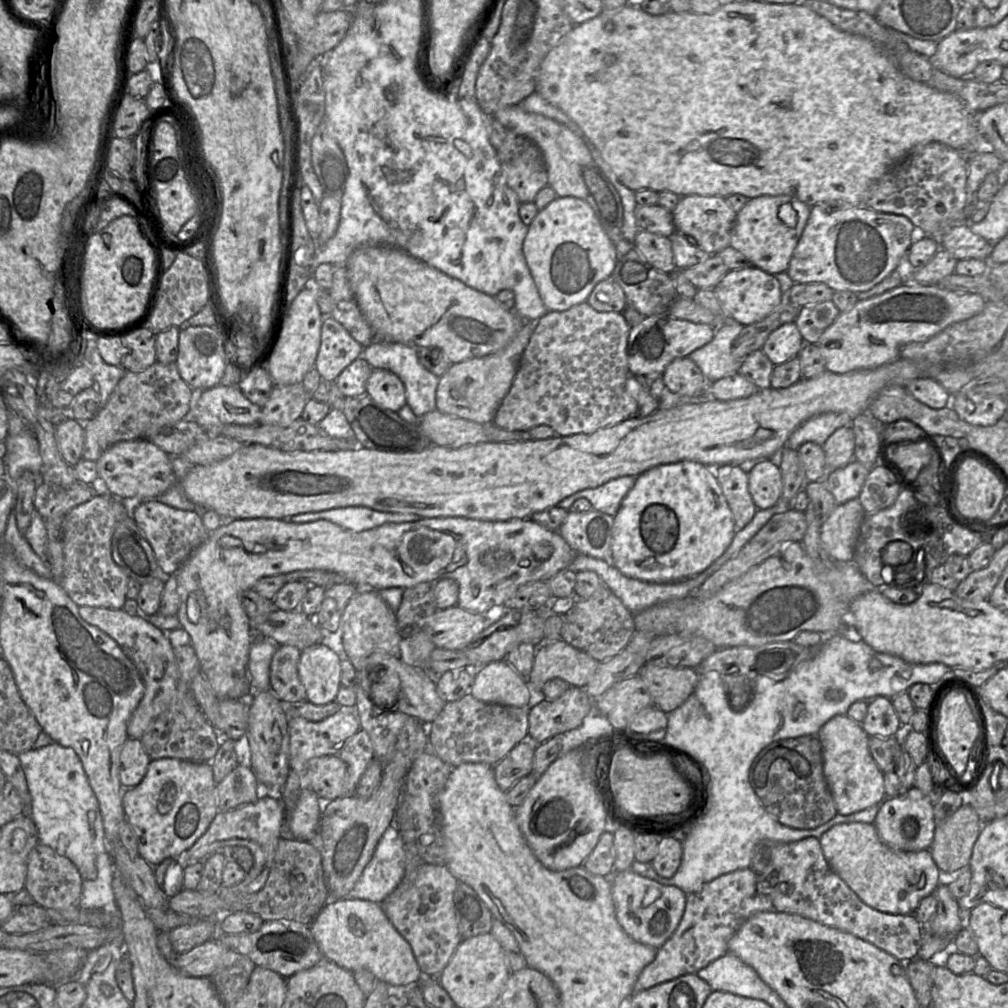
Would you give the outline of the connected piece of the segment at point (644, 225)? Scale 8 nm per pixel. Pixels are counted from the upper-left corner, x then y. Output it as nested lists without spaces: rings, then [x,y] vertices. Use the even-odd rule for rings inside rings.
[[[637,205],[635,218],[640,230],[670,237],[675,231],[672,211],[659,205]]]

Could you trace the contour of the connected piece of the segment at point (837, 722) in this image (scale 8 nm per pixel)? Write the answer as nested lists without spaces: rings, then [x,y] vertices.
[[[836,715],[817,733],[822,746],[823,773],[831,792],[837,814],[849,815],[880,805],[885,796],[883,772],[868,748],[868,735],[861,724],[847,715]]]

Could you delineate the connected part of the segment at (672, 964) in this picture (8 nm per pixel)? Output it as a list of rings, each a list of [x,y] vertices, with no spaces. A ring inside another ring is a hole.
[[[749,867],[721,875],[706,883],[699,891],[687,895],[678,927],[657,949],[655,959],[641,971],[633,993],[686,974],[696,974],[728,952],[730,939],[748,918],[771,910],[774,910],[771,900],[757,890],[756,875]]]

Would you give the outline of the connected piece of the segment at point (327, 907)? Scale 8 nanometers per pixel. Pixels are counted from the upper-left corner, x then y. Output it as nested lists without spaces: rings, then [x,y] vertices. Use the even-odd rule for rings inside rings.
[[[350,898],[330,900],[322,907],[309,926],[324,959],[334,962],[341,968],[352,973],[358,970],[368,970],[378,981],[386,983],[393,990],[409,988],[422,982],[423,974],[411,946],[395,929],[380,904]]]

